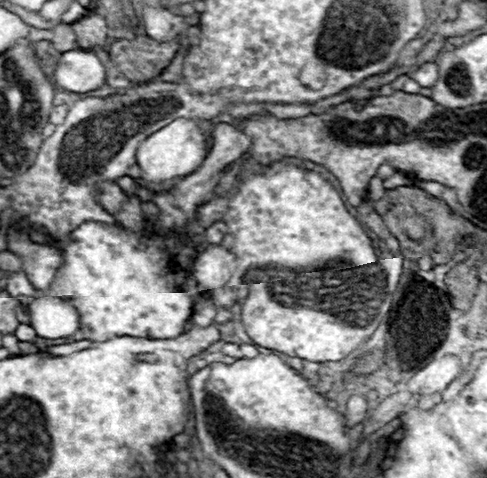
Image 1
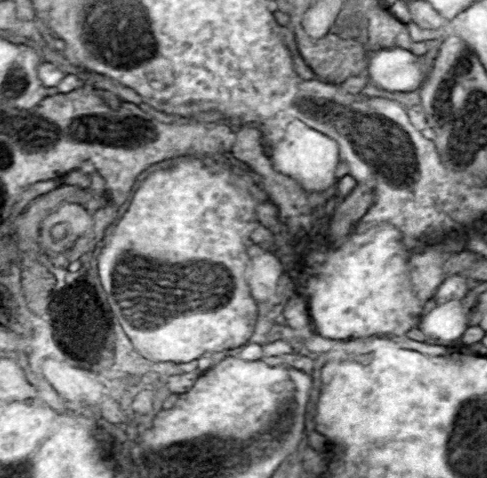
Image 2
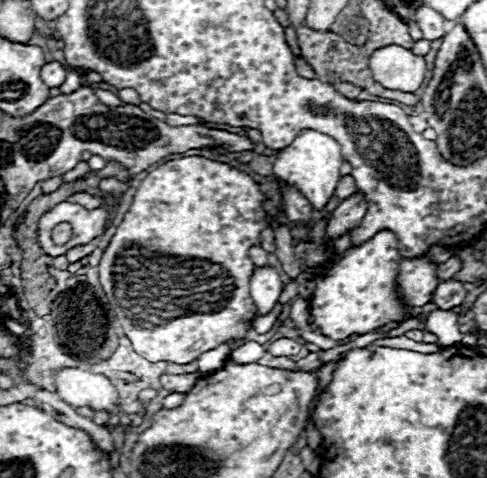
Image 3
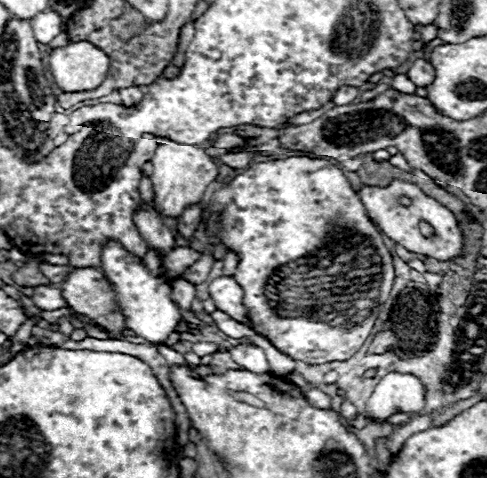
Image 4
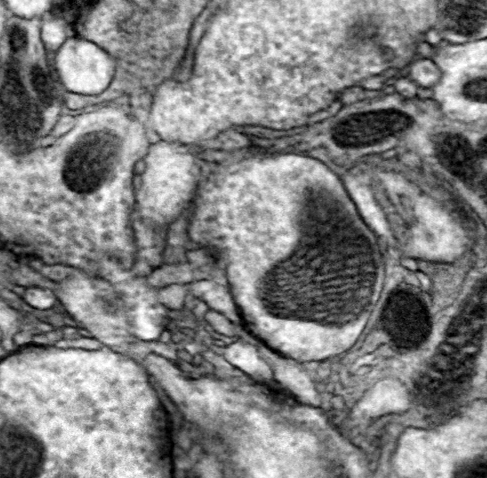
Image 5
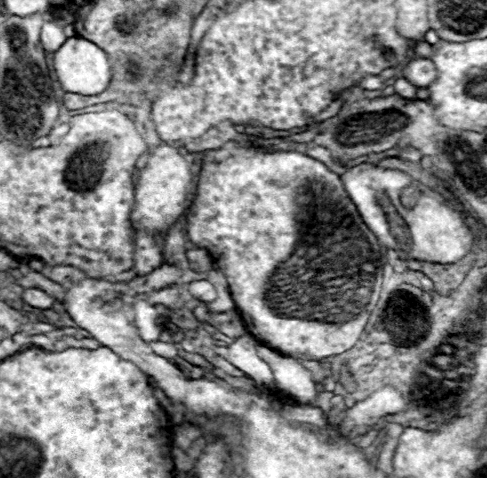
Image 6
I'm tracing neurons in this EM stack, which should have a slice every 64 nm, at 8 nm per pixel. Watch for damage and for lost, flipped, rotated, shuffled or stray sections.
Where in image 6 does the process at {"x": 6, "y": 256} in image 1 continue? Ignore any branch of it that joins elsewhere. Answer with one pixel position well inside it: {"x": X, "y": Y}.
{"x": 64, "y": 275}

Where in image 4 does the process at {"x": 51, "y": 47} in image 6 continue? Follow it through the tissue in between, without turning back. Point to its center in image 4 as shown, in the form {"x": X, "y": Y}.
{"x": 47, "y": 26}

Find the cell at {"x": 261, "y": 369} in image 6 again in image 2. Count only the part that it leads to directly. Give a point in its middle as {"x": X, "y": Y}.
{"x": 253, "y": 352}

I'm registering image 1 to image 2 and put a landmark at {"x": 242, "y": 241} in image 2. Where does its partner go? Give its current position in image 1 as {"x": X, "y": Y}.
{"x": 231, "y": 242}

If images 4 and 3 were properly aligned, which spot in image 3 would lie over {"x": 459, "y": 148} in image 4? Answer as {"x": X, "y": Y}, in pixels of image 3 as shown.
{"x": 19, "y": 149}

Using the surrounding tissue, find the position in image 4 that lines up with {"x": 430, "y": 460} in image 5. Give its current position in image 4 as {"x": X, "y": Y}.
{"x": 438, "y": 461}

